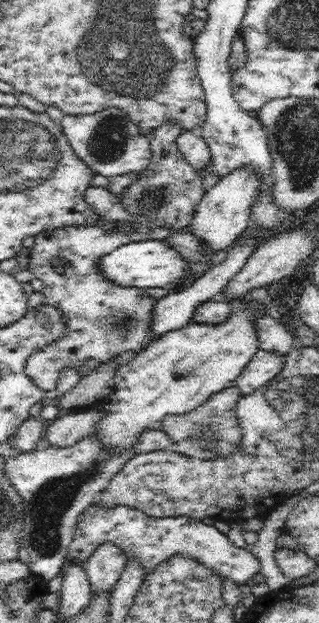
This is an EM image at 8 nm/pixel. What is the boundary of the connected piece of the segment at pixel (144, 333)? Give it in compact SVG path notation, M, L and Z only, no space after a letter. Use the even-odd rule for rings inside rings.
M90 186L84 198L88 206L98 213L100 220L94 226L74 225L45 230L35 236L35 244L30 252L28 270L35 279L43 281L44 302L58 308L66 318L65 336L33 353L24 368L35 386L47 392L56 387L63 368L78 368L85 374L99 364L111 362L121 353L139 353L152 342L152 329L149 326L157 299L146 295L145 289L123 287L105 280L100 261L105 254L121 246L148 240L149 233L162 226L149 216L136 219L107 187ZM105 221L114 222L113 231L107 231ZM125 224L130 224L127 233L121 231Z

